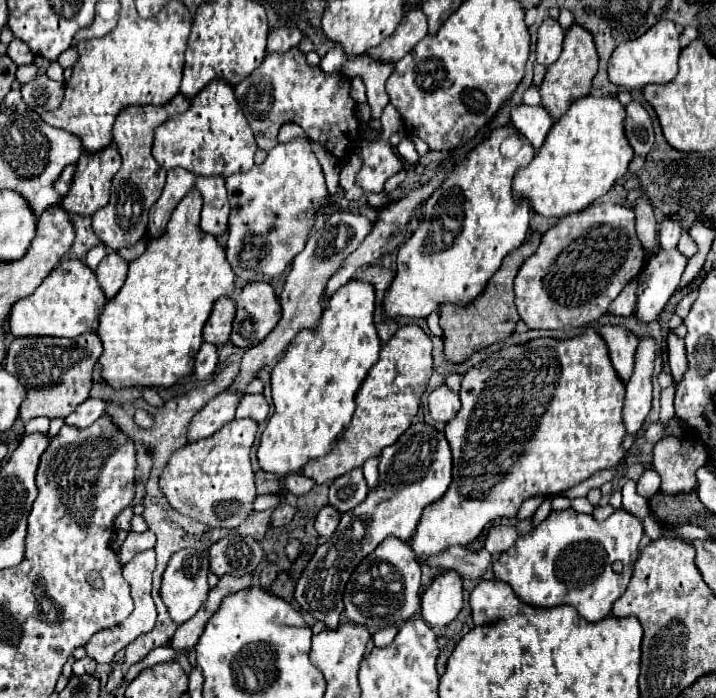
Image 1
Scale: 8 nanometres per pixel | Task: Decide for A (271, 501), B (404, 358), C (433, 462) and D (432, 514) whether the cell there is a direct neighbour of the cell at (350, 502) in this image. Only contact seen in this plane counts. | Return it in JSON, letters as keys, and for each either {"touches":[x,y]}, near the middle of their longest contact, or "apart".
{"A":"apart","B":{"touches":[345,473]},"C":{"touches":[357,505]},"D":"apart"}

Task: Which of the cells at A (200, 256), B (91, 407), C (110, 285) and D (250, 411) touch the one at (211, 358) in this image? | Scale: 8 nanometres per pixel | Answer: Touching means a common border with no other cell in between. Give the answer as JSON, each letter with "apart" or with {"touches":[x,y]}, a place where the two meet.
{"A":{"touches":[195,358]},"B":"apart","C":"apart","D":"apart"}

